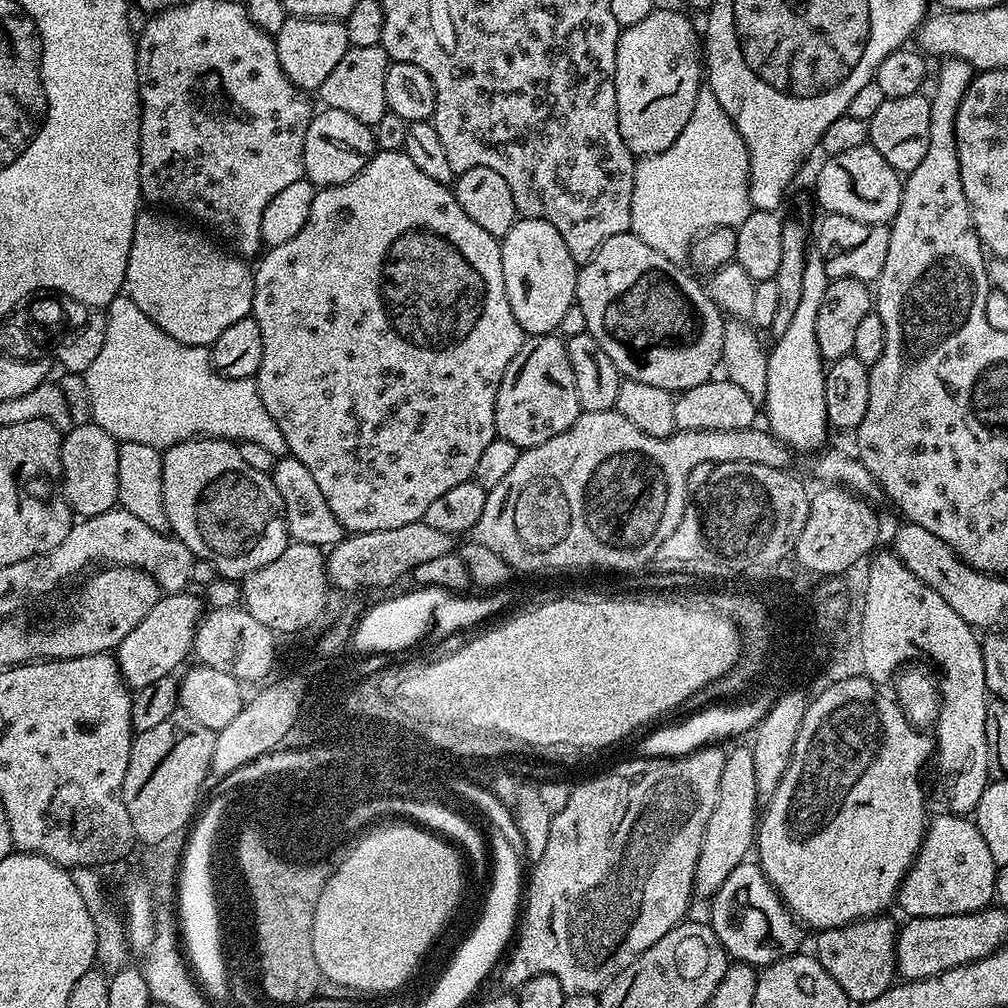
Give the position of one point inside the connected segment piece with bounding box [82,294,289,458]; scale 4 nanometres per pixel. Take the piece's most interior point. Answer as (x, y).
(146, 387)

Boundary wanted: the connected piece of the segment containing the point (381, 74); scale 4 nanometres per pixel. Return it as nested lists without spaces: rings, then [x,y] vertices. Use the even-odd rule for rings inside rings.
[[[380,44],[372,46],[349,47],[346,54],[342,54],[342,62],[334,66],[334,71],[327,76],[326,82],[318,90],[321,105],[324,108],[342,110],[358,122],[375,126],[378,118],[388,111],[386,102],[386,74],[390,61],[386,50]]]

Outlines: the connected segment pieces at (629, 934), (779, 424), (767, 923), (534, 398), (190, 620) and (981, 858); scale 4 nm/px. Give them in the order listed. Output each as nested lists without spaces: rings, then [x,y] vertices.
[[[707,746],[697,749],[687,756],[675,758],[646,758],[628,760],[585,784],[573,787],[568,794],[566,806],[562,810],[553,812],[550,822],[550,839],[546,841],[546,851],[542,858],[535,861],[532,881],[526,884],[526,899],[522,904],[522,919],[518,924],[518,935],[511,949],[512,961],[504,968],[504,980],[509,989],[519,989],[530,978],[550,974],[558,978],[558,982],[568,994],[598,994],[610,981],[616,977],[636,956],[642,955],[662,934],[676,927],[685,919],[688,903],[694,900],[694,885],[696,882],[696,867],[698,854],[702,850],[702,834],[706,834],[706,822],[710,822],[710,814],[714,814],[714,802],[718,802],[718,786],[722,783],[722,766],[724,765],[725,749],[720,746]]]
[[[809,251],[798,310],[794,310],[794,319],[790,326],[786,326],[786,330],[775,341],[773,348],[771,345],[766,356],[762,416],[763,419],[764,416],[768,419],[767,431],[788,445],[793,453],[816,454],[829,443],[830,425],[826,414],[824,385],[826,361],[818,350],[818,309],[822,306],[822,298],[826,298],[829,283],[820,253]]]
[[[745,862],[734,866],[734,870],[730,870],[730,878],[726,878],[726,882],[722,882],[722,886],[718,886],[718,890],[710,897],[710,904],[710,923],[714,934],[733,961],[767,966],[801,951],[801,925],[795,916],[786,915],[784,901],[766,878],[759,863]]]
[[[559,335],[528,336],[524,345],[510,358],[510,366],[506,366],[506,374],[502,374],[502,382],[498,386],[498,398],[494,410],[496,435],[506,442],[514,442],[521,450],[533,448],[574,426],[581,414],[578,402],[578,386],[574,386],[574,366],[568,357],[568,345]]]
[[[192,590],[161,595],[154,610],[150,610],[150,614],[146,614],[146,618],[142,618],[142,622],[138,622],[138,626],[134,626],[134,630],[130,630],[114,650],[124,683],[129,689],[150,686],[150,682],[177,671],[175,668],[193,651],[196,627],[205,612],[205,601],[199,595],[196,597]]]
[[[947,814],[948,816],[936,816],[927,821],[924,830],[924,840],[920,844],[920,850],[916,859],[909,866],[903,882],[900,883],[898,893],[898,908],[905,913],[905,917],[913,916],[953,916],[954,914],[966,914],[967,912],[980,912],[993,903],[992,895],[996,892],[996,871],[998,865],[992,856],[992,848],[982,838],[982,834],[976,829],[971,819],[960,814]]]

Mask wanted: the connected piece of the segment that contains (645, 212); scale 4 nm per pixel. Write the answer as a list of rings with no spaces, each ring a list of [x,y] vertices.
[[[701,87],[698,98],[694,102],[694,114],[690,114],[690,122],[682,126],[682,134],[674,138],[674,142],[666,150],[653,156],[645,156],[637,163],[634,174],[634,194],[630,206],[632,219],[631,232],[646,246],[658,250],[666,258],[677,262],[689,255],[692,241],[702,232],[711,228],[735,229],[754,211],[752,199],[748,193],[748,143],[738,134],[730,114],[722,110],[718,98],[708,87]]]

